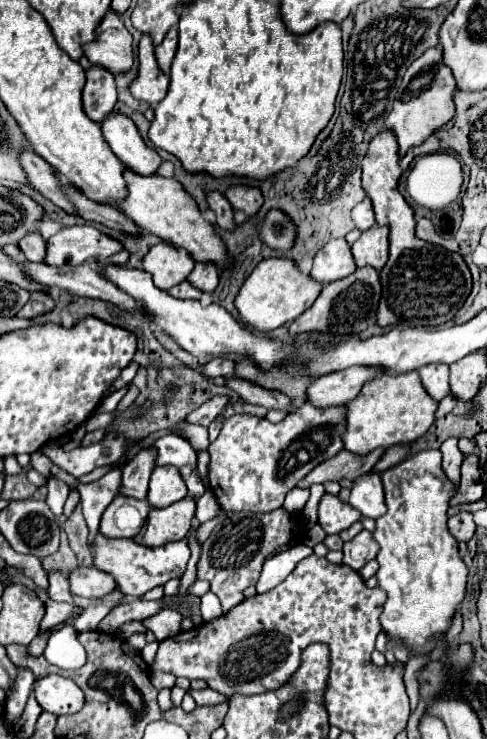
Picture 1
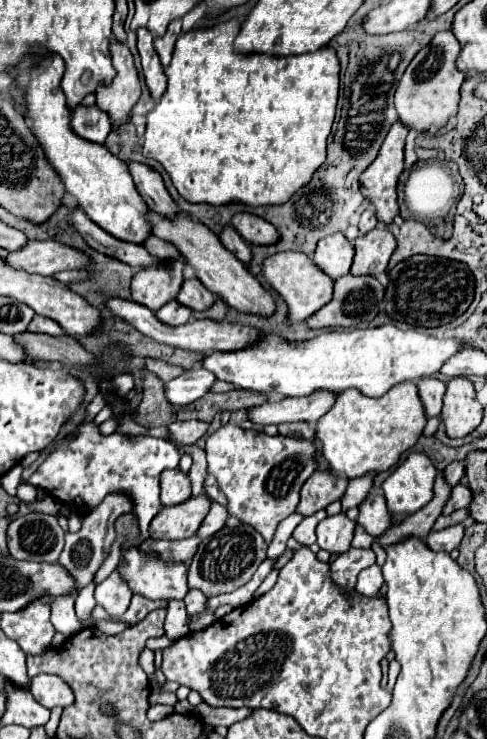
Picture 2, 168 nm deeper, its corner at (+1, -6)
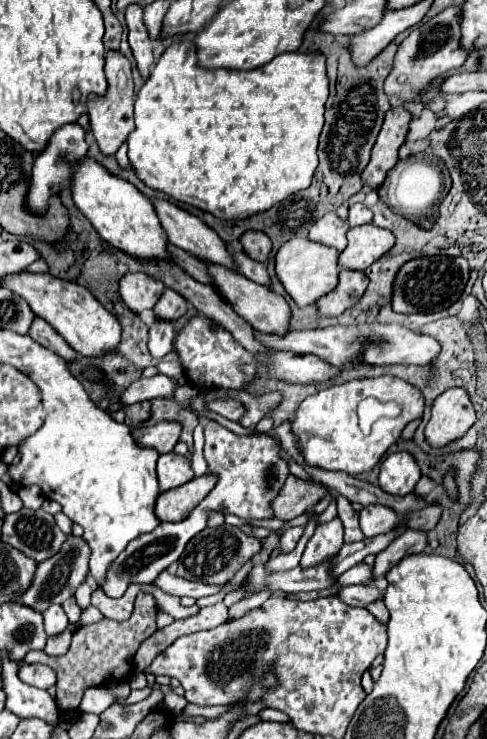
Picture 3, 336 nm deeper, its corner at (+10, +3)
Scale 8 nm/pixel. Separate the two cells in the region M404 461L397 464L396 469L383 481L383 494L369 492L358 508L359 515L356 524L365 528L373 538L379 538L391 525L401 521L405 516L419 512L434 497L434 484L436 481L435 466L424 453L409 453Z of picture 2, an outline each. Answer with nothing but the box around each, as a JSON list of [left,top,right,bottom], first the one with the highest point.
[[382,453,435,523],[356,492,394,538]]

